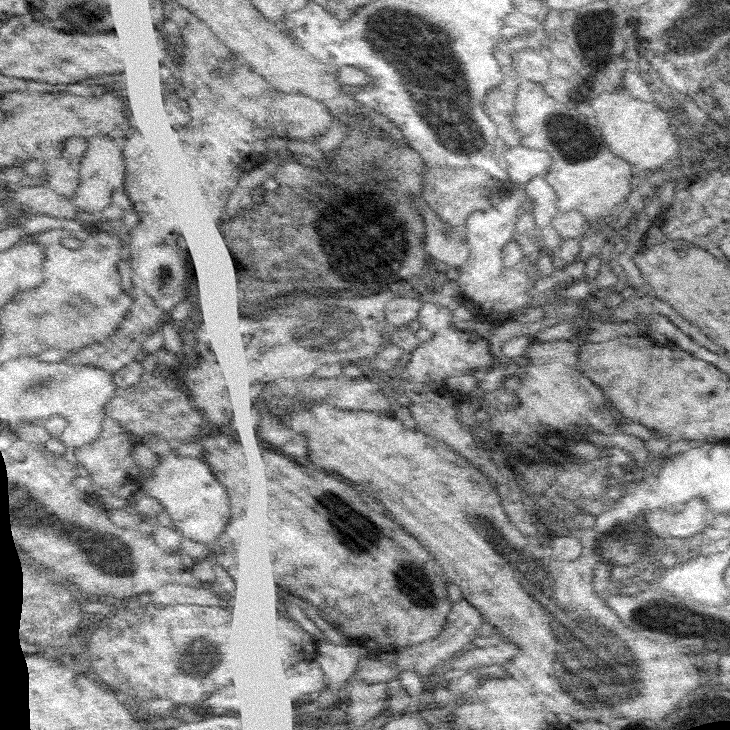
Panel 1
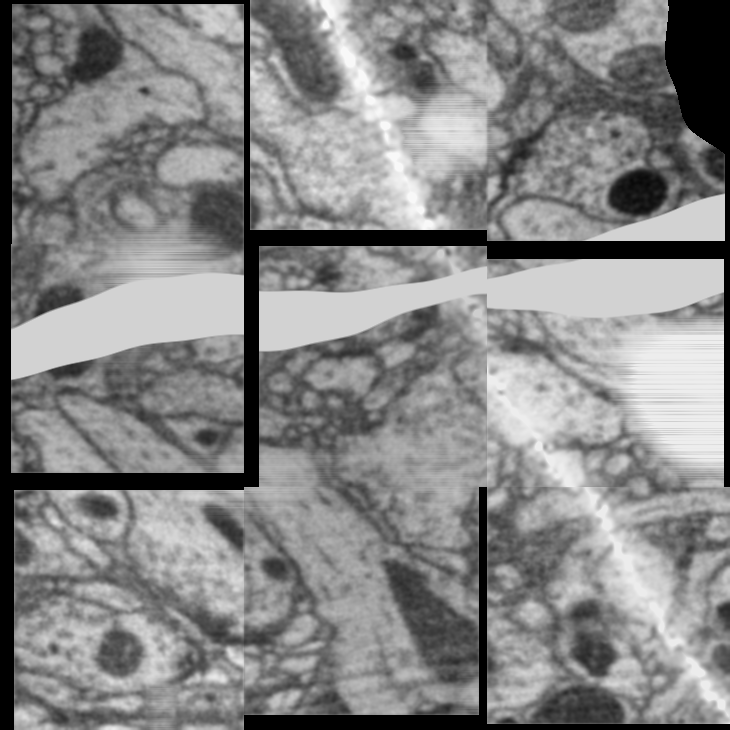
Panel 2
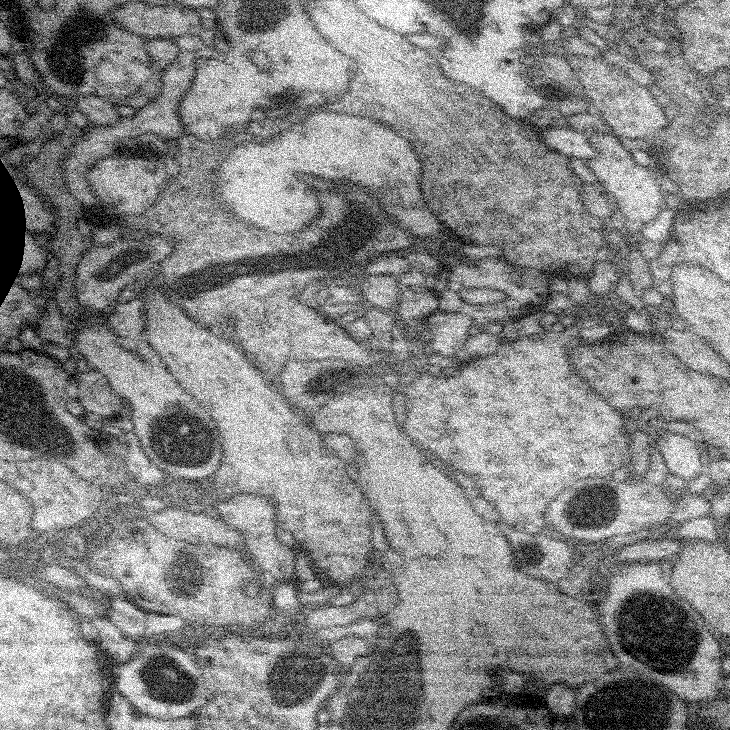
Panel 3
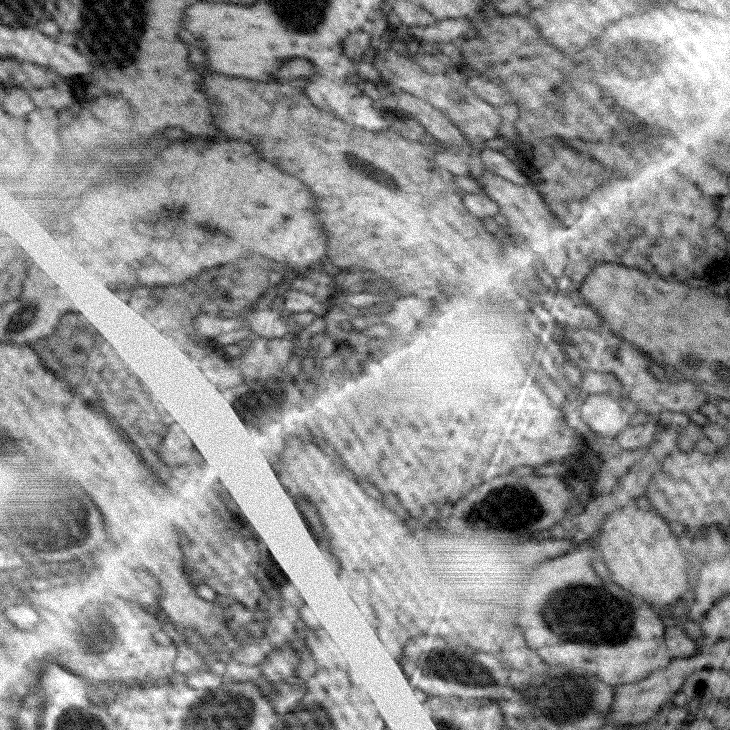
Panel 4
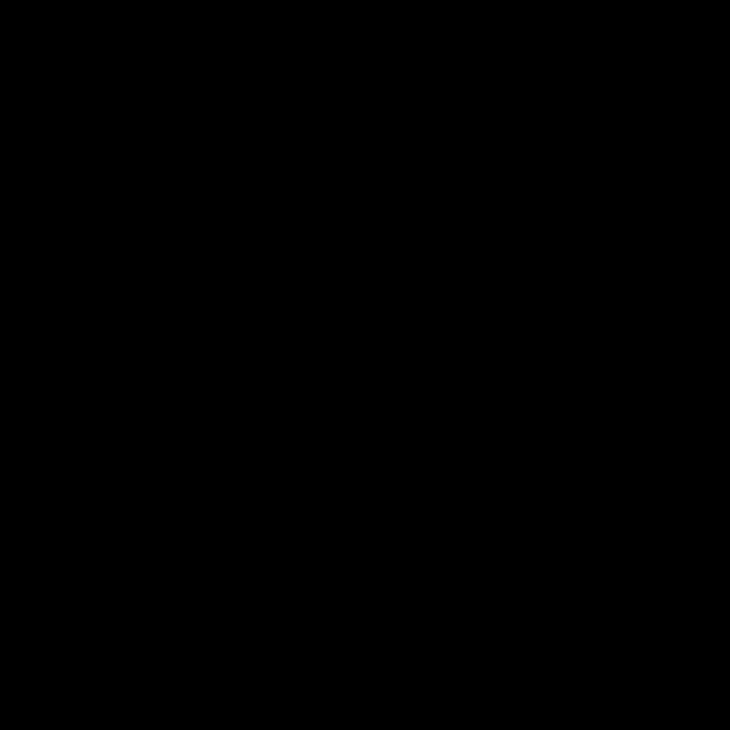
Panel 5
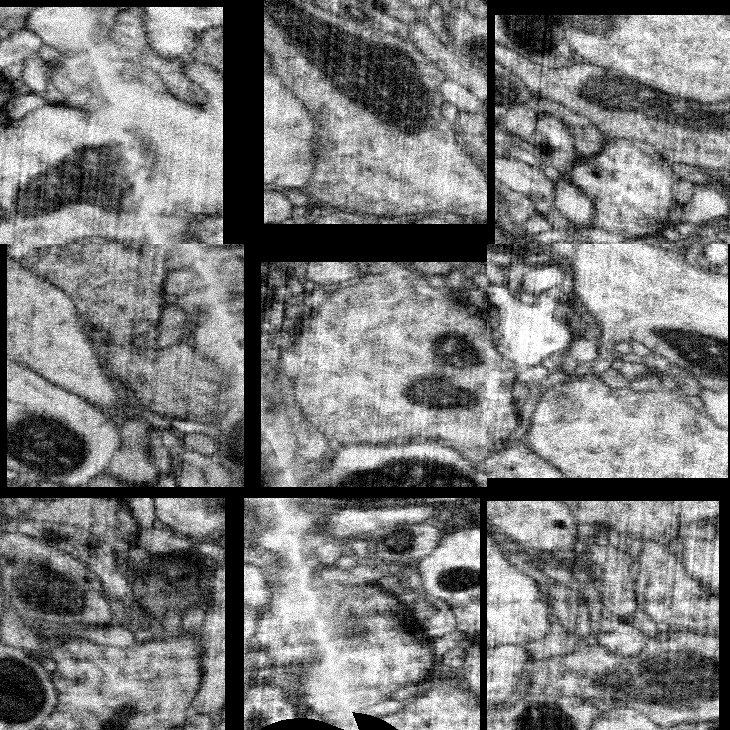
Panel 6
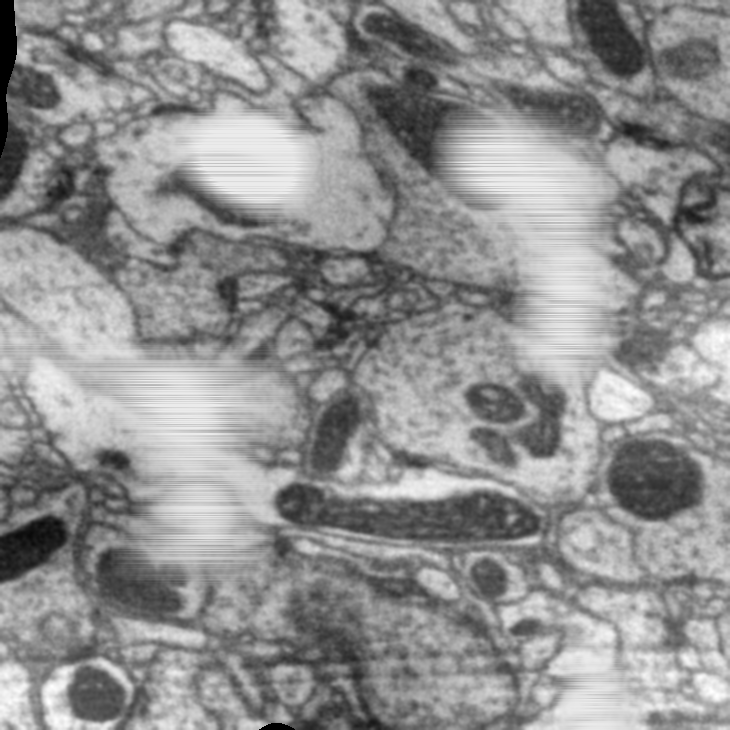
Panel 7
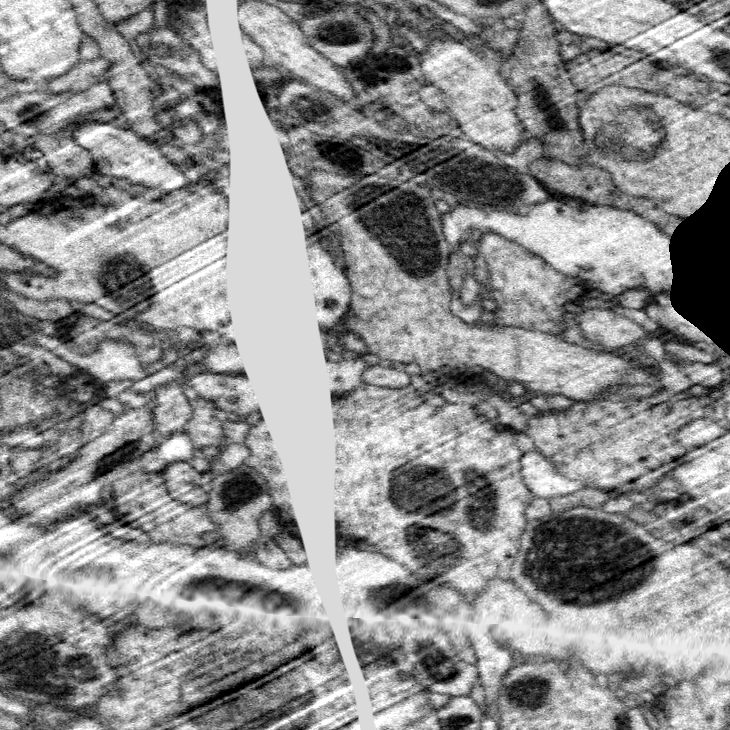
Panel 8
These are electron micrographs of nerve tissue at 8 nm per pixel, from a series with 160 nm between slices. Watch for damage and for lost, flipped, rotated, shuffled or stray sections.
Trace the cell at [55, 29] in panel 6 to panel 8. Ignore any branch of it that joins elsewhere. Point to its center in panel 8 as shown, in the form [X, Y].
[116, 154]

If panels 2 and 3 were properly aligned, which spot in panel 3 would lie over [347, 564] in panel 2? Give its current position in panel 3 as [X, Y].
[440, 536]

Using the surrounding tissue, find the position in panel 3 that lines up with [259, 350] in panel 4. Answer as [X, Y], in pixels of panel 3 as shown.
[365, 316]

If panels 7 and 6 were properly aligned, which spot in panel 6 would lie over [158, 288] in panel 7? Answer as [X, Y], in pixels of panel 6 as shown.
[80, 271]

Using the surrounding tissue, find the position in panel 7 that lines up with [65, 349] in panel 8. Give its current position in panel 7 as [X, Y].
[180, 255]

